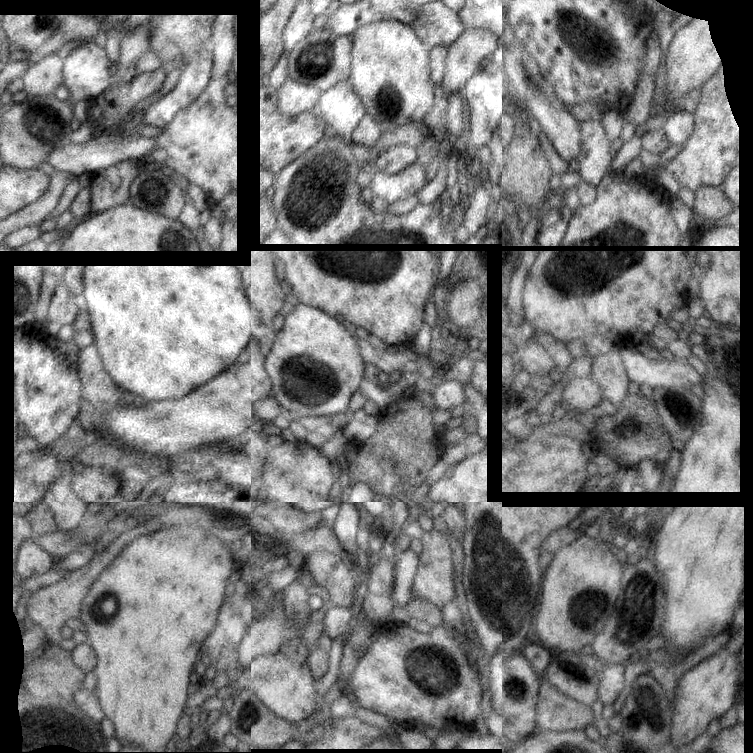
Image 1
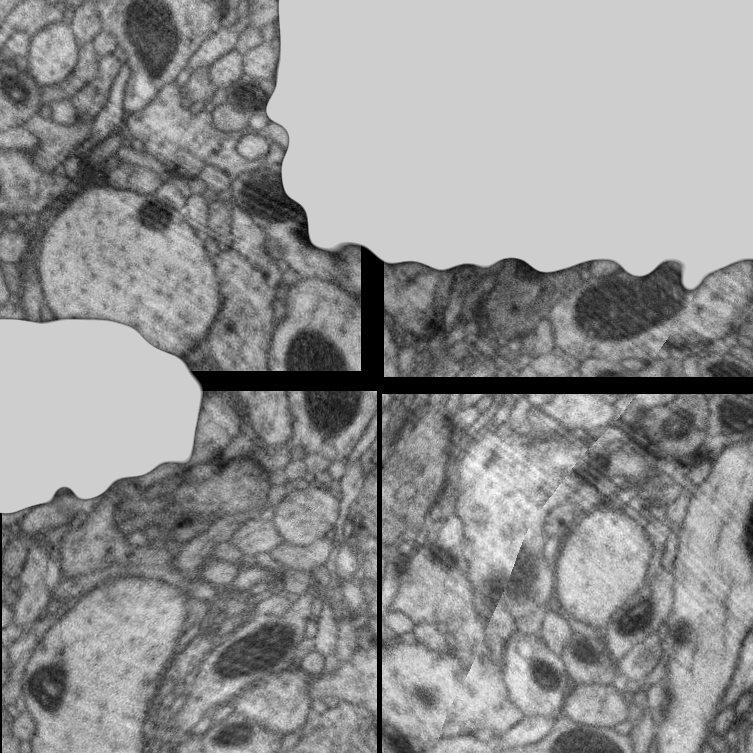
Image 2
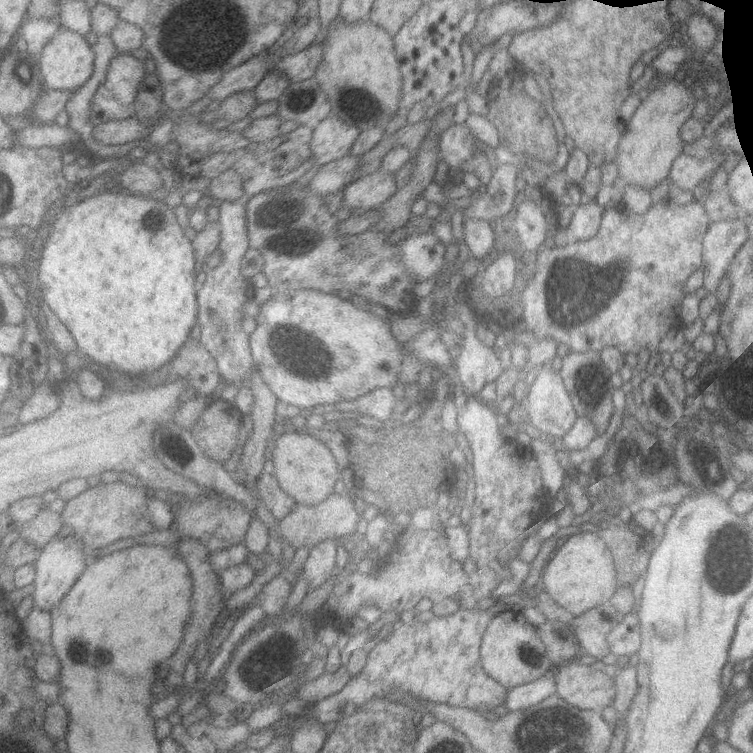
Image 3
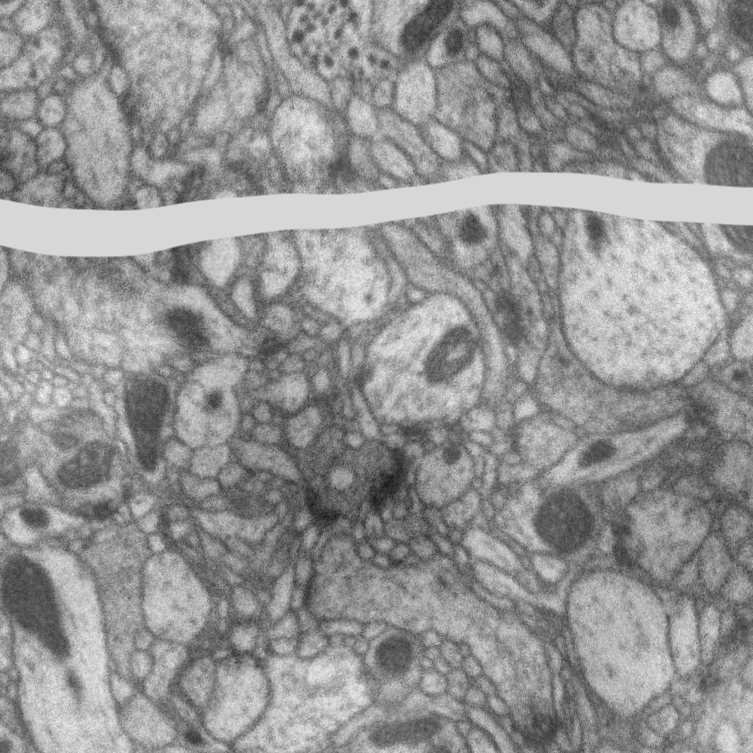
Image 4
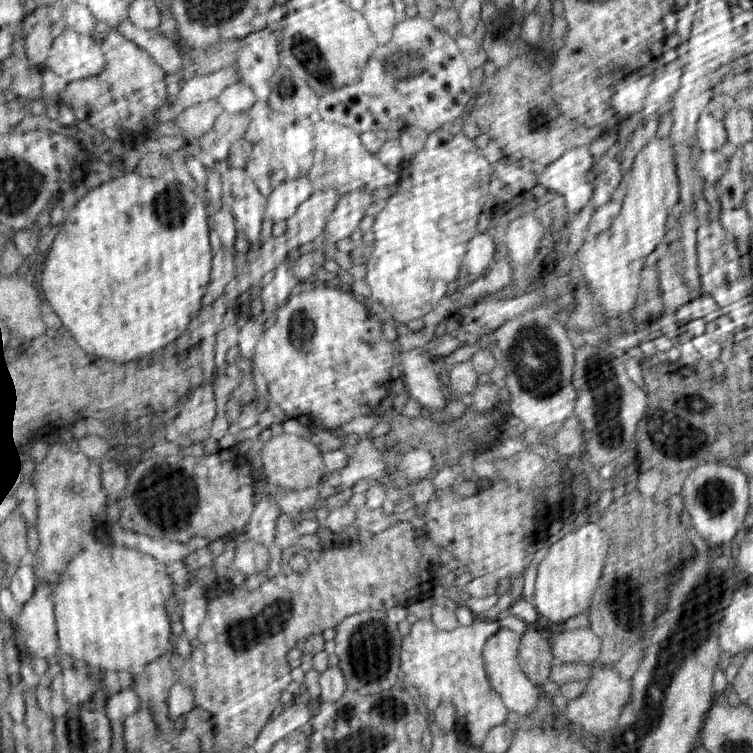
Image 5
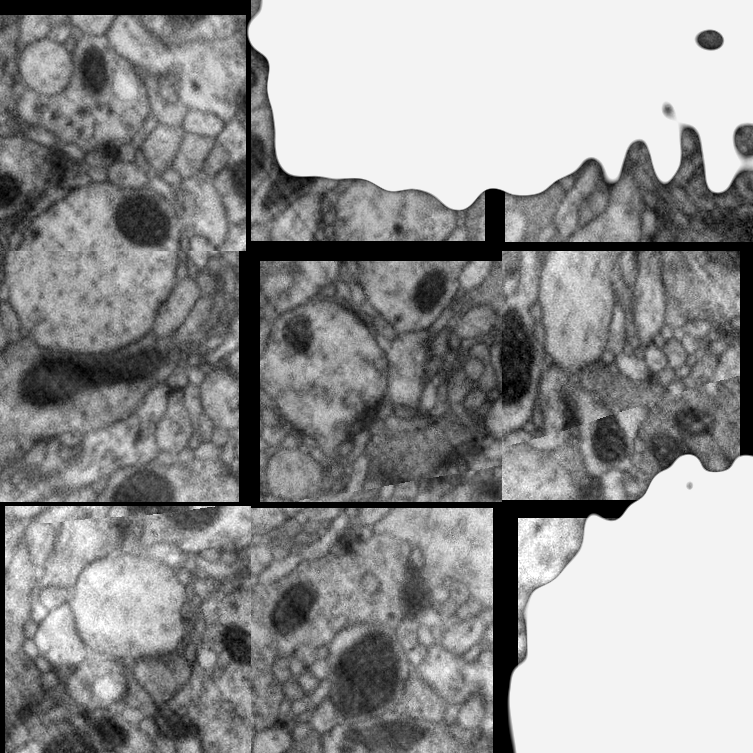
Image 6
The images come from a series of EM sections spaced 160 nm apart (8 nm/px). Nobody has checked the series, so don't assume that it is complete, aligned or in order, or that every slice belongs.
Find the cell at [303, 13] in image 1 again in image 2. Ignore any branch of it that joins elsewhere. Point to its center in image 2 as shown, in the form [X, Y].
[227, 70]

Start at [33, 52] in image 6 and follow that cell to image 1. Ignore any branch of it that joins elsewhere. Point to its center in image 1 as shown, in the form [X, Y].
[87, 69]

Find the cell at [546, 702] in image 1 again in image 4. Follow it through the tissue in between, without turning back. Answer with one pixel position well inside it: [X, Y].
[148, 724]

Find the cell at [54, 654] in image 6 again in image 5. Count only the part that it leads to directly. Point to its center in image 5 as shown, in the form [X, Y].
[36, 621]

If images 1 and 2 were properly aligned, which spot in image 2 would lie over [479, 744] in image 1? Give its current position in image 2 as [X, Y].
[494, 739]

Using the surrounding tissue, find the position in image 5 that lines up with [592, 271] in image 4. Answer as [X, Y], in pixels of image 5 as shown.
[181, 249]

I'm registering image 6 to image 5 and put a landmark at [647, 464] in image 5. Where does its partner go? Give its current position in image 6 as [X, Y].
[646, 473]

